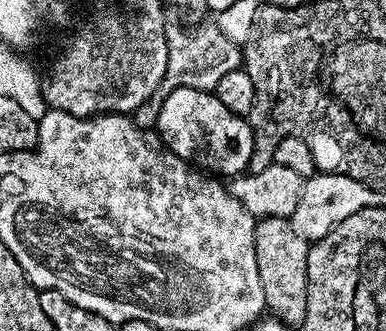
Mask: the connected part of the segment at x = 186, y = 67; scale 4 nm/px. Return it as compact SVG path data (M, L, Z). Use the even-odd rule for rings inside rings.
M213 22L205 23L194 25L191 31L185 31L184 28L174 27L174 25L167 26L168 65L162 78L163 92L174 91L177 87L191 87L213 92L221 72L243 66L243 48L239 44L228 41Z

